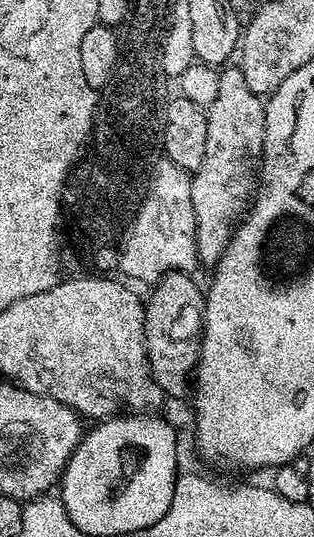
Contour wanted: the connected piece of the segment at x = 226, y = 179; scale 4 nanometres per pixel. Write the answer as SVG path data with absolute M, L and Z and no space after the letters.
M225 68L220 73L218 95L214 103L207 106L208 122L206 123L206 156L202 159L202 167L192 173L190 187L190 203L194 207L196 220L196 255L199 264L215 266L220 260L224 249L238 222L243 218L254 196L258 185L260 159L264 156L264 136L266 135L266 119L264 118L265 102L257 94L250 91L244 74L239 68Z

